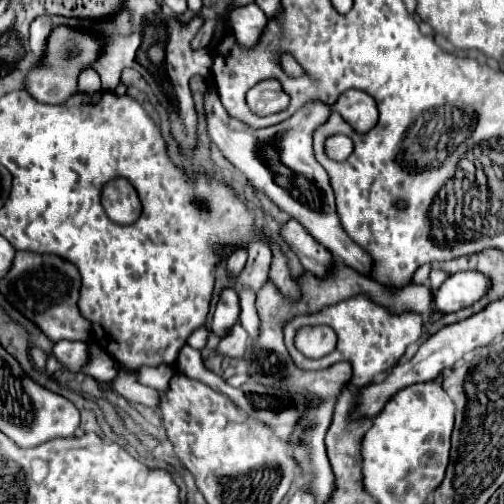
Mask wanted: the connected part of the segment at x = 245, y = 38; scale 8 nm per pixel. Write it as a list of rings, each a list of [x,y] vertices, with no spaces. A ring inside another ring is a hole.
[[[249,3],[233,9],[229,19],[229,27],[243,47],[253,47],[253,43],[257,43],[265,23],[267,23],[267,17],[257,7],[257,3]]]

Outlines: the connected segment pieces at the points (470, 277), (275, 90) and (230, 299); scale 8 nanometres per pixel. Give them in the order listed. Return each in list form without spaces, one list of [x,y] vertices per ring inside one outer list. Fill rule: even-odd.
[[[463,271],[451,275],[435,295],[435,309],[441,313],[453,313],[479,301],[487,289],[491,289],[491,279],[479,271]]]
[[[267,79],[267,81],[257,83],[247,93],[247,105],[251,107],[253,113],[267,117],[267,115],[283,111],[289,105],[289,95],[283,91],[279,81]]]
[[[225,289],[213,315],[211,331],[221,339],[231,331],[231,327],[237,321],[239,321],[239,297],[233,289]]]

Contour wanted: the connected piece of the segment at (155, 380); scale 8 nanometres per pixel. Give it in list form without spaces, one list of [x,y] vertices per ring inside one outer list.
[[[167,365],[143,367],[137,371],[137,381],[159,393],[165,393],[169,389],[169,381],[173,379],[173,375],[175,375],[175,367],[167,367]]]

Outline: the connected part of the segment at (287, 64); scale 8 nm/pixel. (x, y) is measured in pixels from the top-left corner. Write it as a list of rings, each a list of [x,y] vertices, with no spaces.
[[[285,55],[285,57],[283,57],[281,65],[283,65],[285,73],[289,73],[291,77],[299,77],[299,75],[303,75],[303,69],[299,67],[299,63],[297,63],[293,57],[289,57],[289,55]]]

